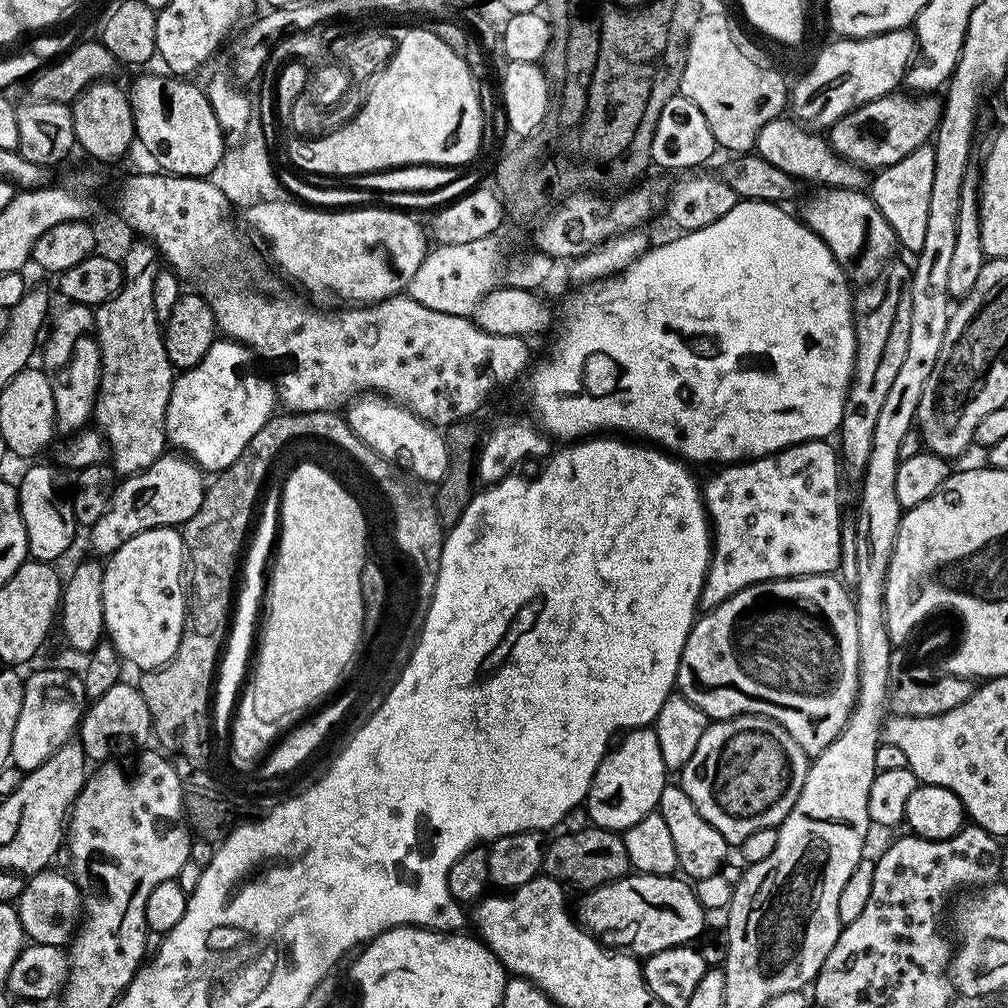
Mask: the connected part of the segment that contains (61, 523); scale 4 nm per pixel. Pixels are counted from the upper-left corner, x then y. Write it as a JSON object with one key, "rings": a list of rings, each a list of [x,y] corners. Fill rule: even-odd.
{"rings":[[[40,462],[29,463],[32,465],[25,470],[24,477],[18,480],[20,513],[26,526],[28,554],[33,560],[56,562],[59,556],[67,554],[68,547],[75,542],[78,525],[66,484],[60,481],[59,474],[55,472],[57,469],[51,463],[50,465],[36,463]]]}

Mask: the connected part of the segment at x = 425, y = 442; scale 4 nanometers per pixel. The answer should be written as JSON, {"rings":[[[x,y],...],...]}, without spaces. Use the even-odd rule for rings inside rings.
{"rings":[[[366,392],[351,401],[346,419],[352,427],[352,432],[358,434],[358,438],[368,449],[375,452],[377,457],[384,459],[385,456],[386,459],[401,464],[406,471],[417,476],[417,481],[425,480],[429,486],[435,486],[446,474],[448,441],[445,433],[435,424],[429,424],[427,420],[411,412],[403,404],[375,392]]]}

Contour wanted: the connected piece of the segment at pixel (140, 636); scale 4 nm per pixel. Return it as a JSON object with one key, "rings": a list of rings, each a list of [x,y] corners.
{"rings":[[[155,528],[154,530],[146,530],[134,534],[134,538],[130,538],[130,542],[126,542],[118,551],[107,557],[104,564],[104,577],[102,578],[102,610],[104,611],[104,631],[107,639],[118,650],[121,661],[130,663],[136,667],[136,670],[147,670],[150,668],[160,668],[164,664],[169,664],[174,658],[174,654],[178,650],[178,646],[182,642],[182,634],[184,633],[184,621],[188,614],[188,600],[186,592],[184,596],[184,584],[186,588],[186,553],[184,550],[183,535],[176,528]]]}

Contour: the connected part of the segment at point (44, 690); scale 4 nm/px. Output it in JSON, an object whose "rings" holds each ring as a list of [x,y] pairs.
{"rings":[[[40,668],[29,676],[25,675],[23,682],[22,710],[18,714],[18,726],[14,726],[12,764],[27,774],[42,766],[46,758],[77,735],[80,721],[84,719],[86,701],[83,679],[60,668]]]}

